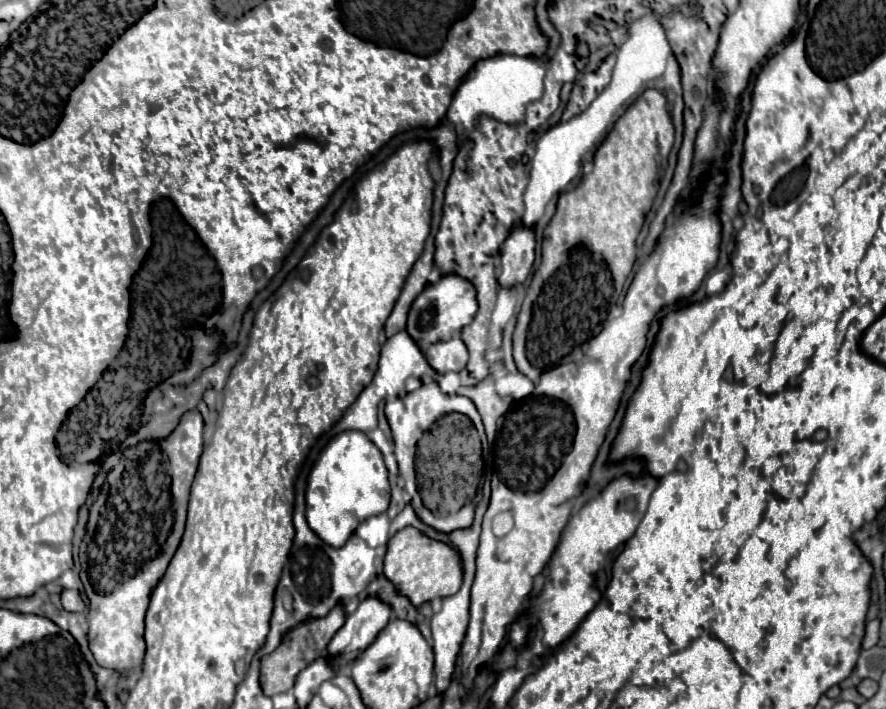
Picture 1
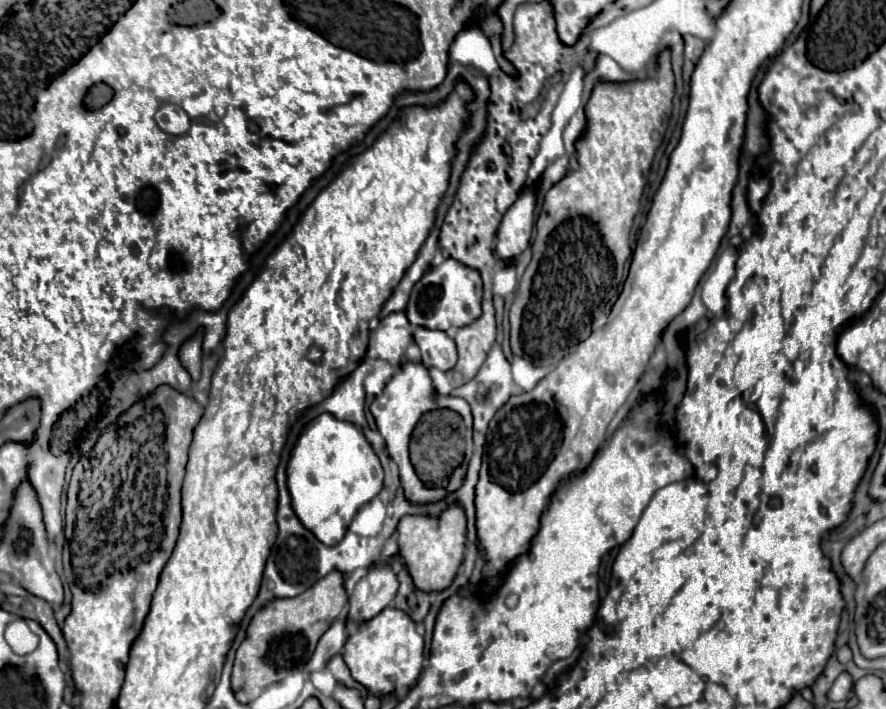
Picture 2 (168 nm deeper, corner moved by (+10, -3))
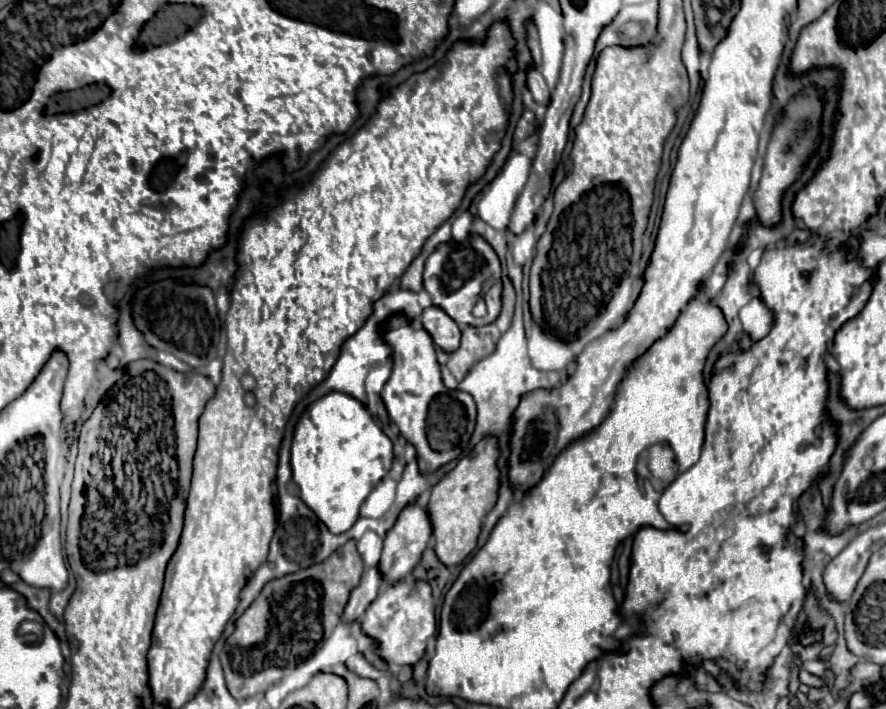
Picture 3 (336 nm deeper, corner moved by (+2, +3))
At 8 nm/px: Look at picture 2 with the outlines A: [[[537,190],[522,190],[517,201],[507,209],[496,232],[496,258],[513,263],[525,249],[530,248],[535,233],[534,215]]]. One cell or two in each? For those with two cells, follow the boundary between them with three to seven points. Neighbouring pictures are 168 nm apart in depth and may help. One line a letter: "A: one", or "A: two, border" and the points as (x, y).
A: one

